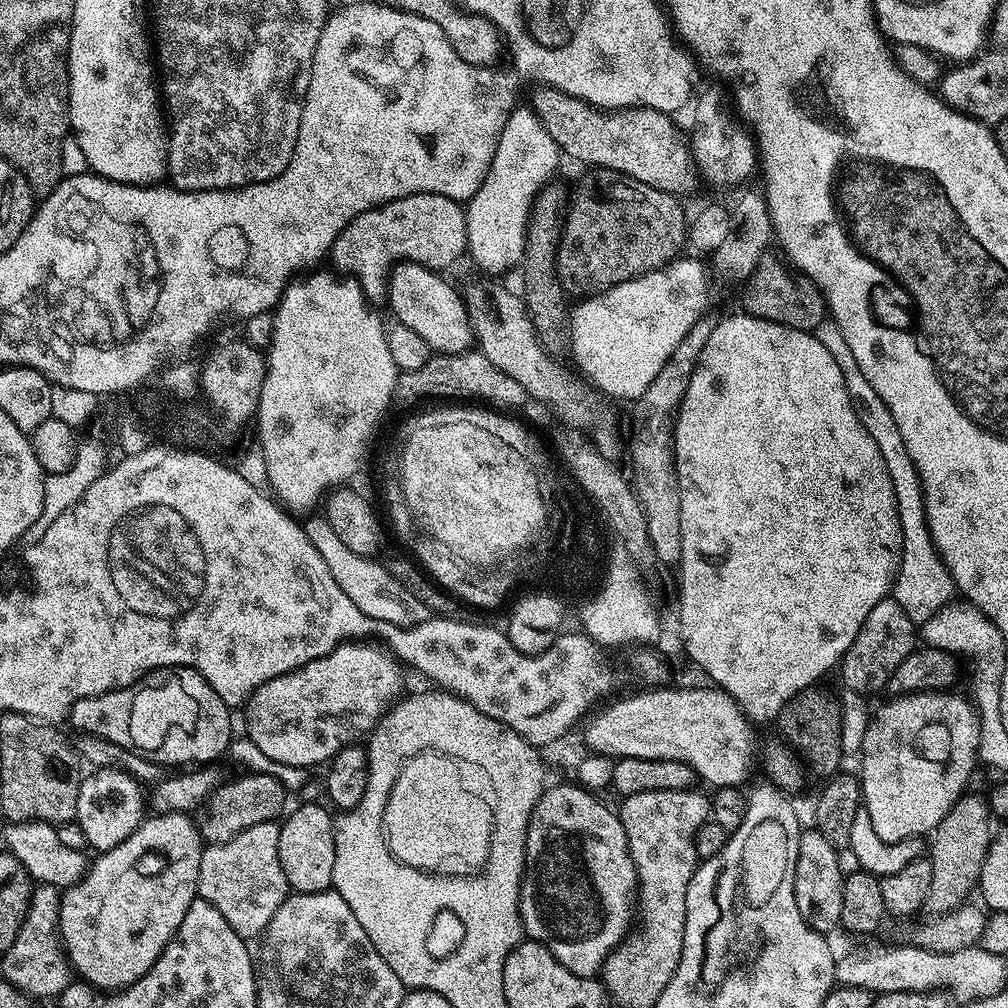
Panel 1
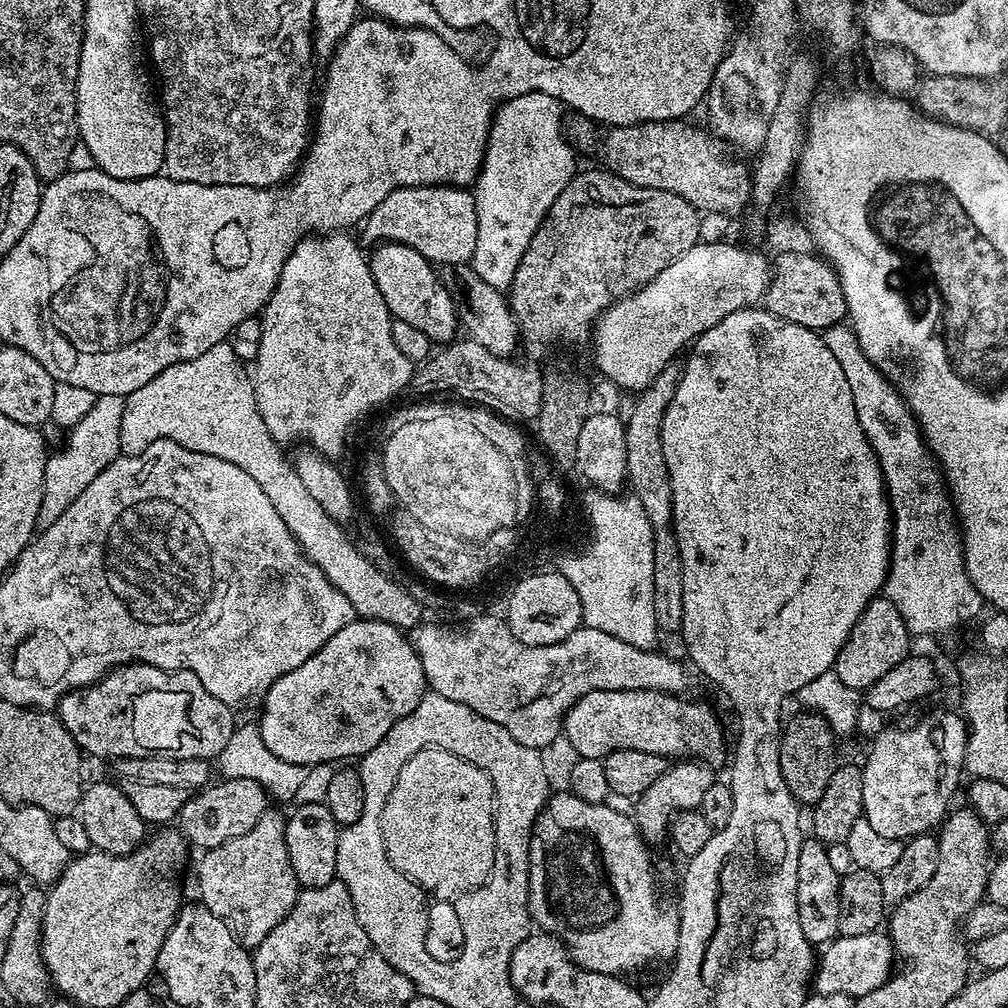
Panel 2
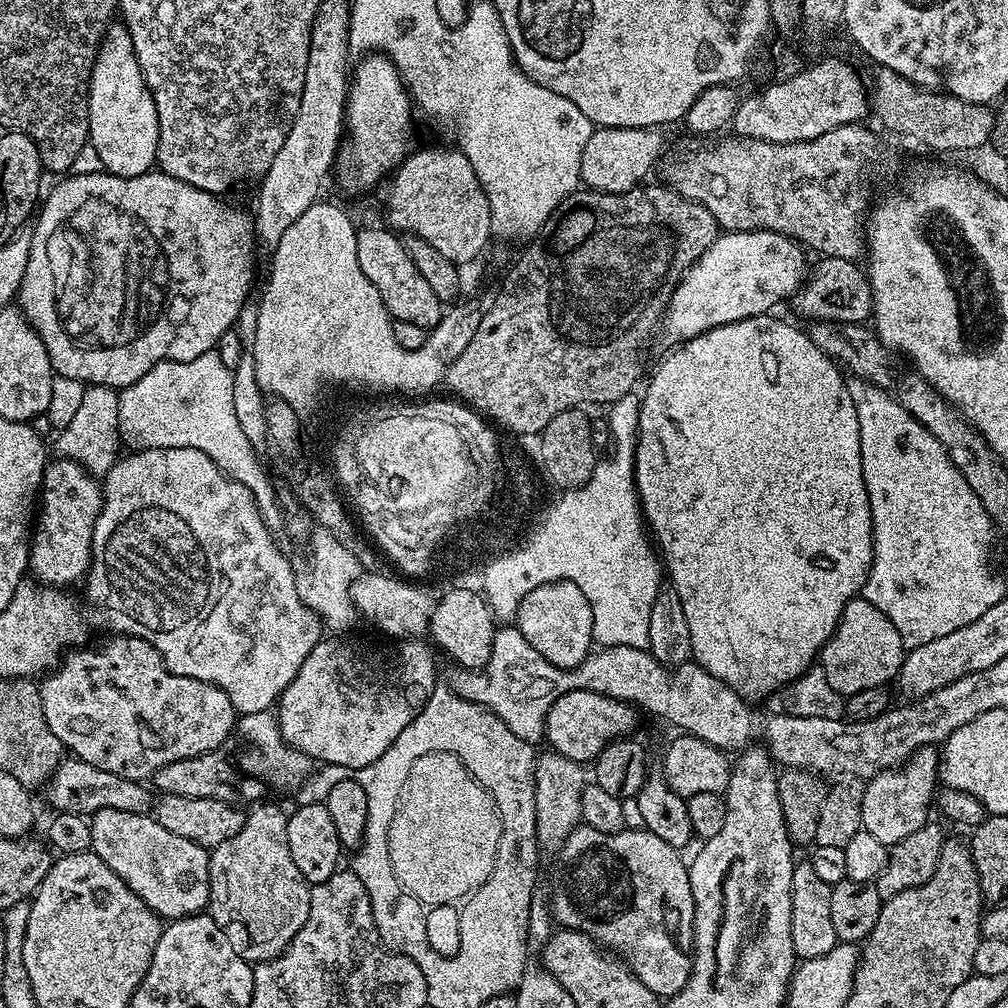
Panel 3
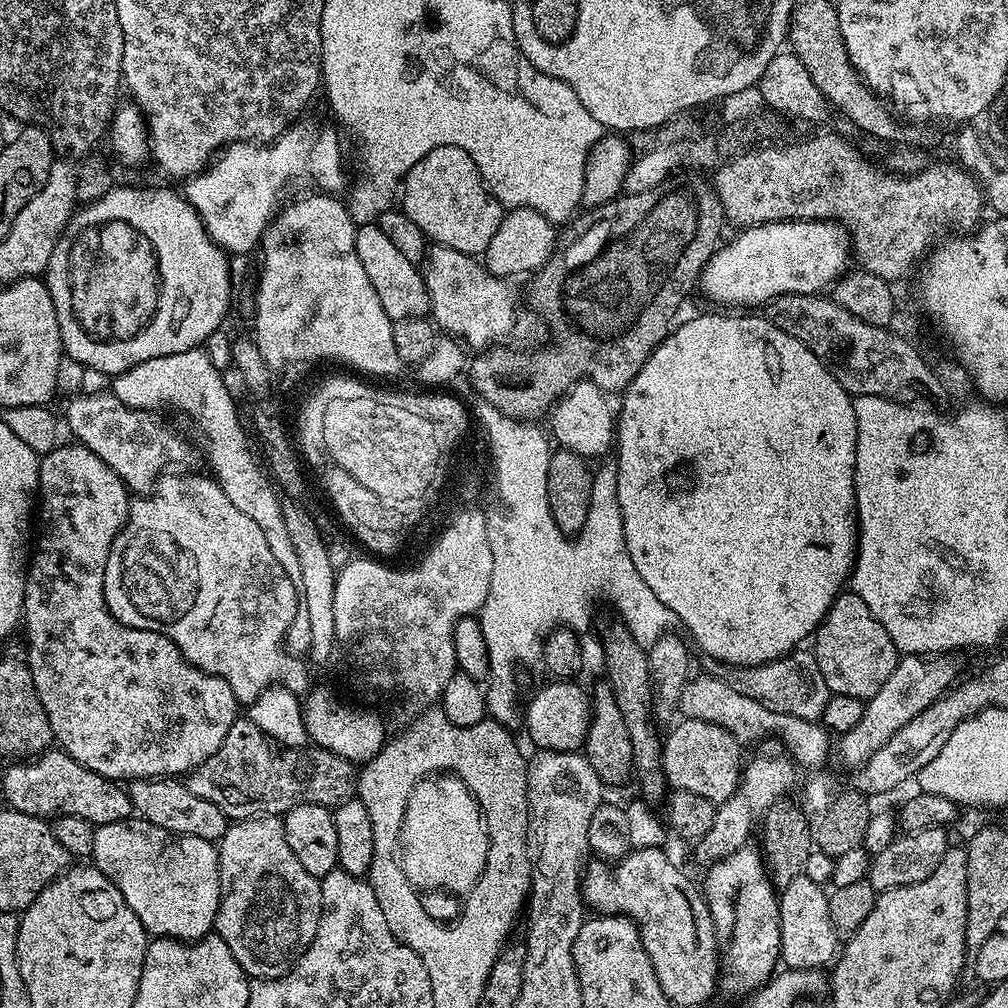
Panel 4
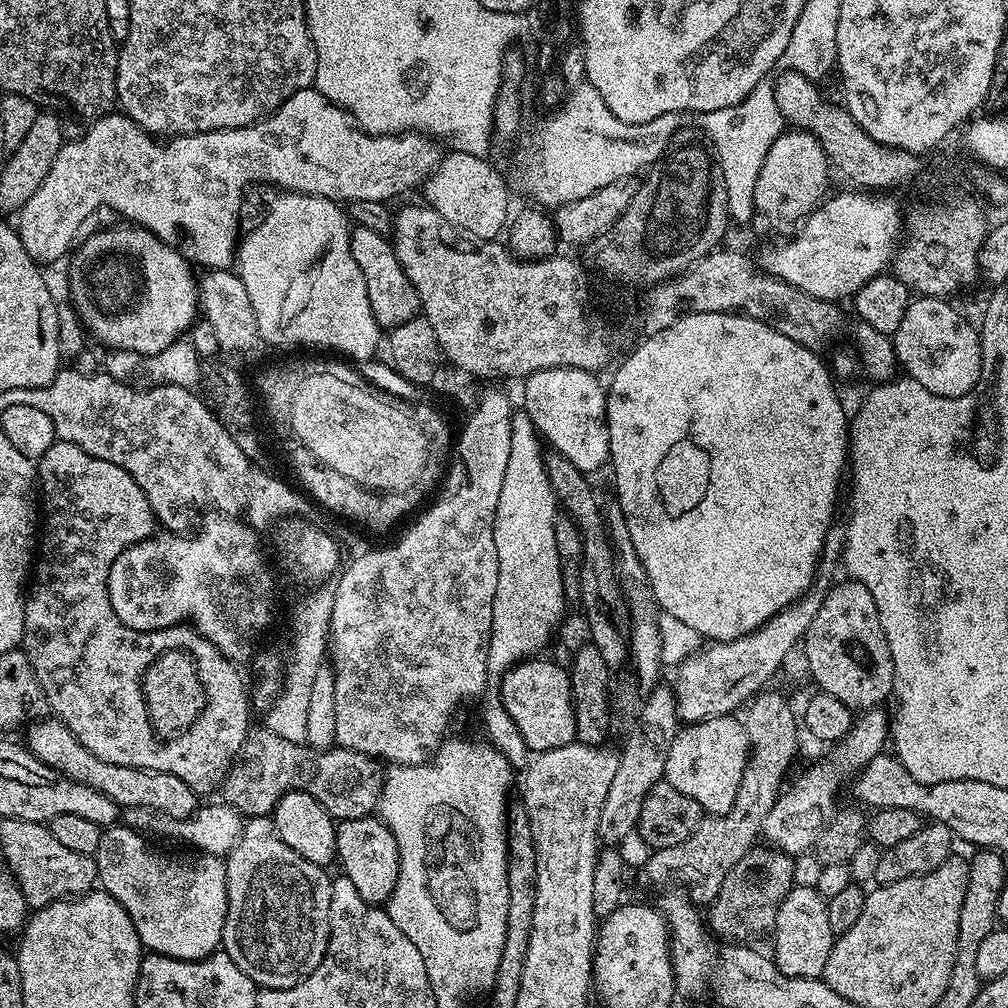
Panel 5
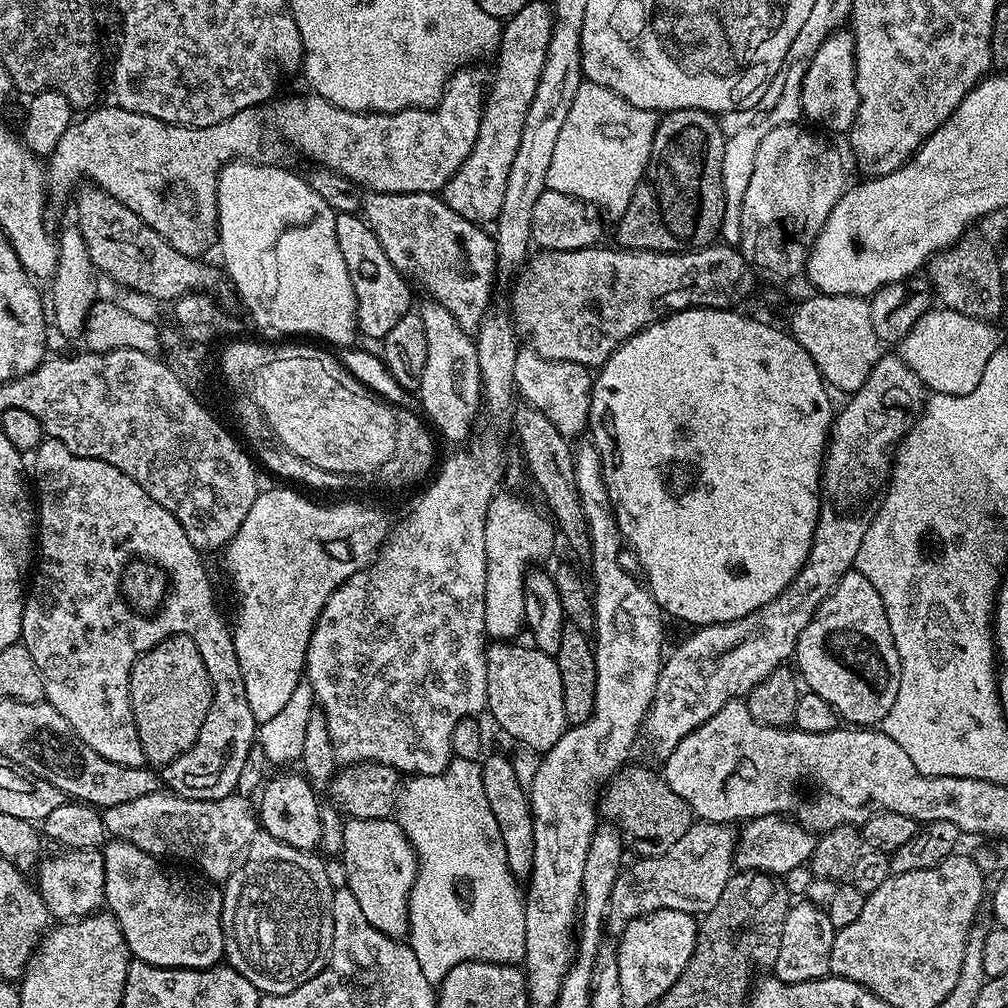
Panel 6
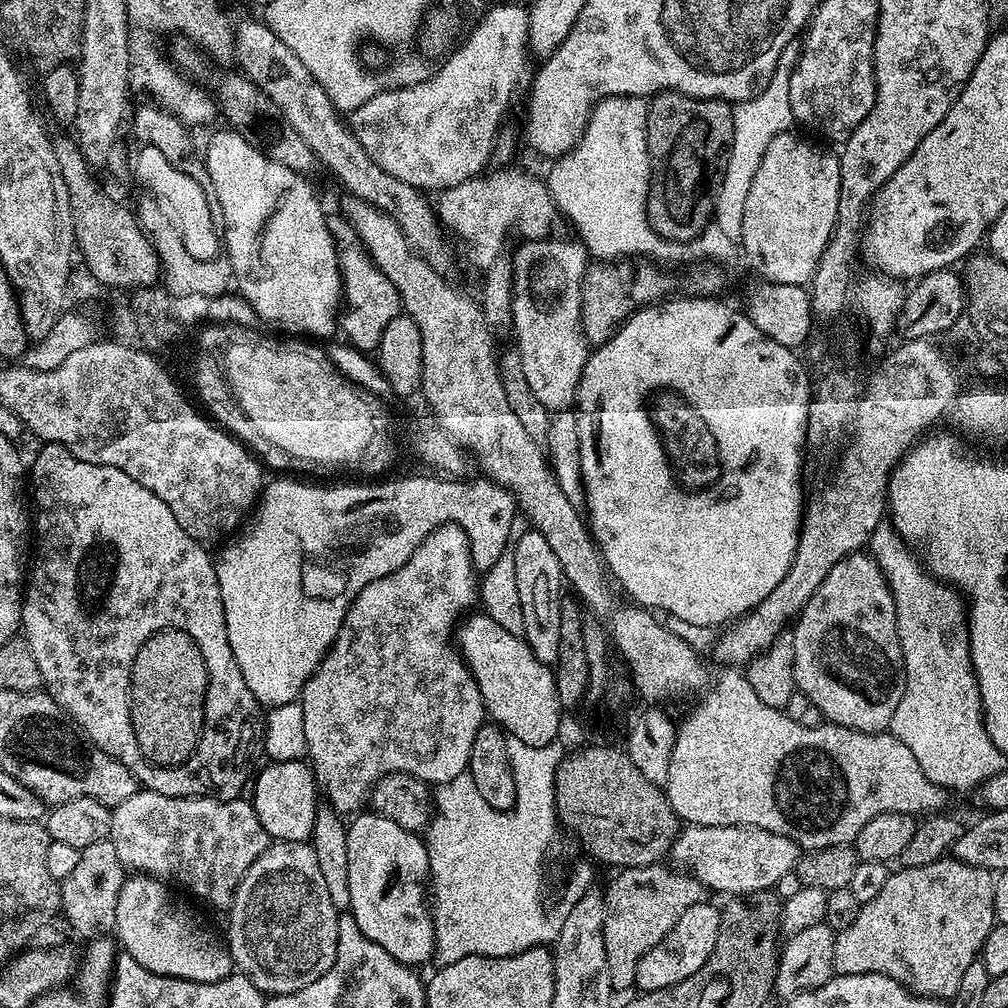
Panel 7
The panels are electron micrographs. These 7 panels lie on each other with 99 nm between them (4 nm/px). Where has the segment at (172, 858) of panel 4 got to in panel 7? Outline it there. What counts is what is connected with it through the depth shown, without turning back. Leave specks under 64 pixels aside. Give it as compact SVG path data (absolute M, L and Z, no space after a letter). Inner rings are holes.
M132 874L118 890L115 939L127 956L138 966L146 966L154 974L173 976L194 982L218 982L233 975L232 955L225 941L204 925L200 916L172 901L169 885L153 876Z

